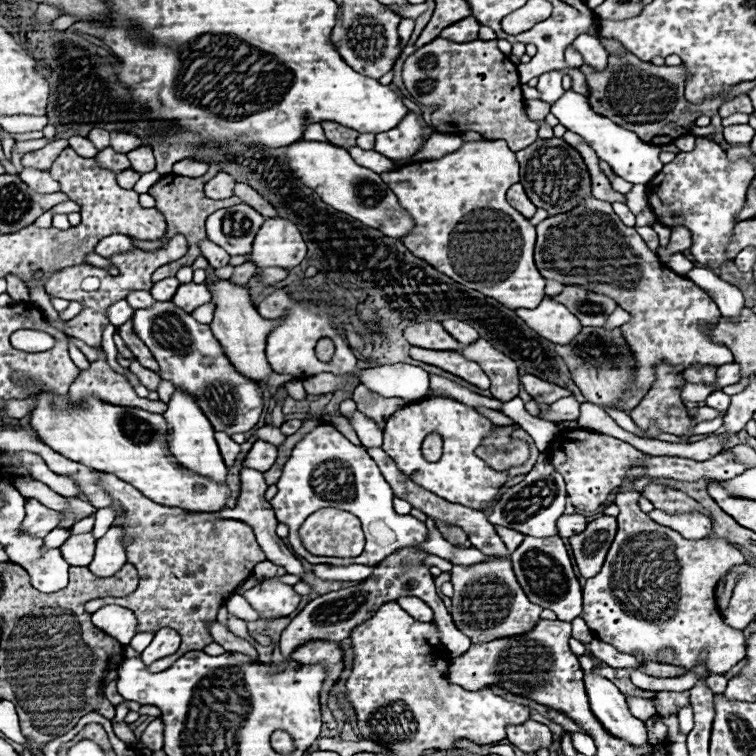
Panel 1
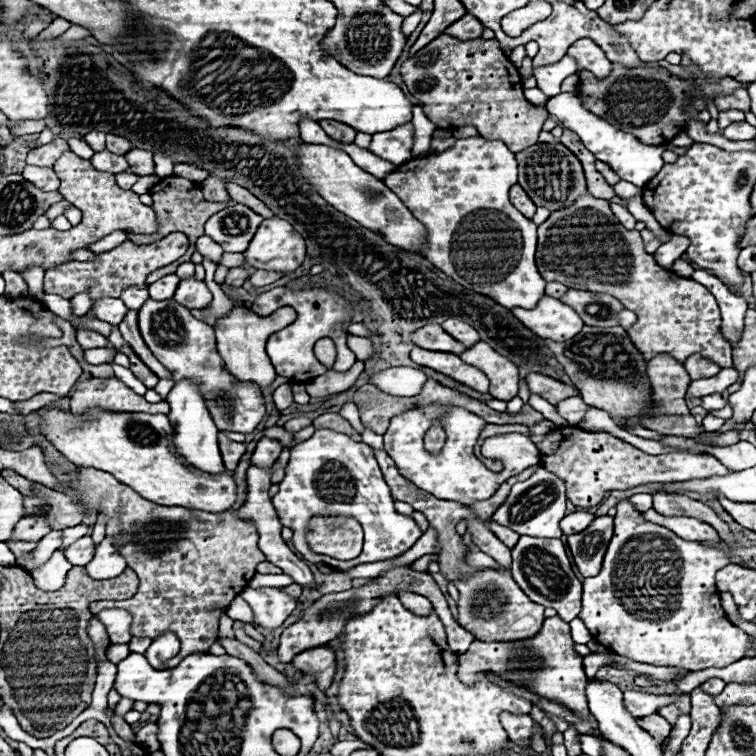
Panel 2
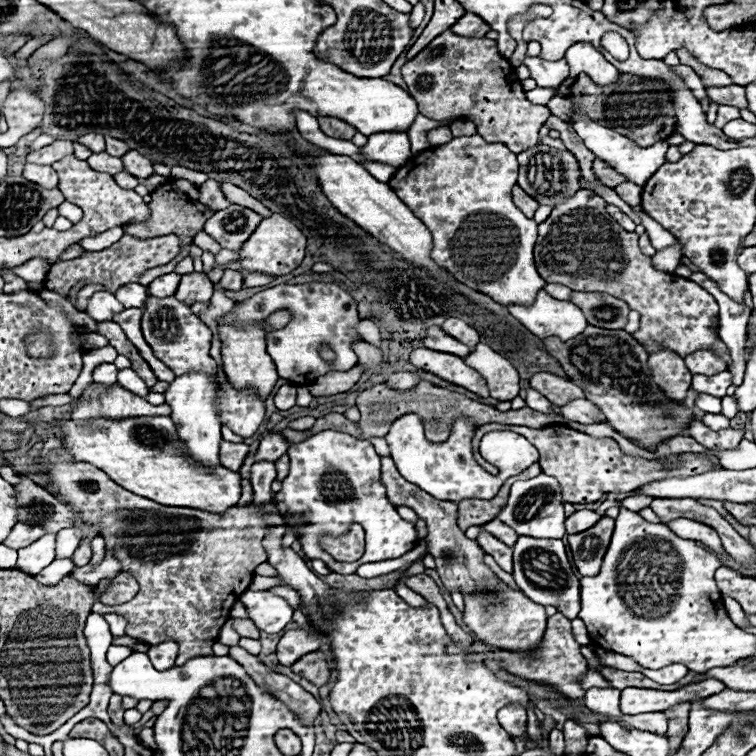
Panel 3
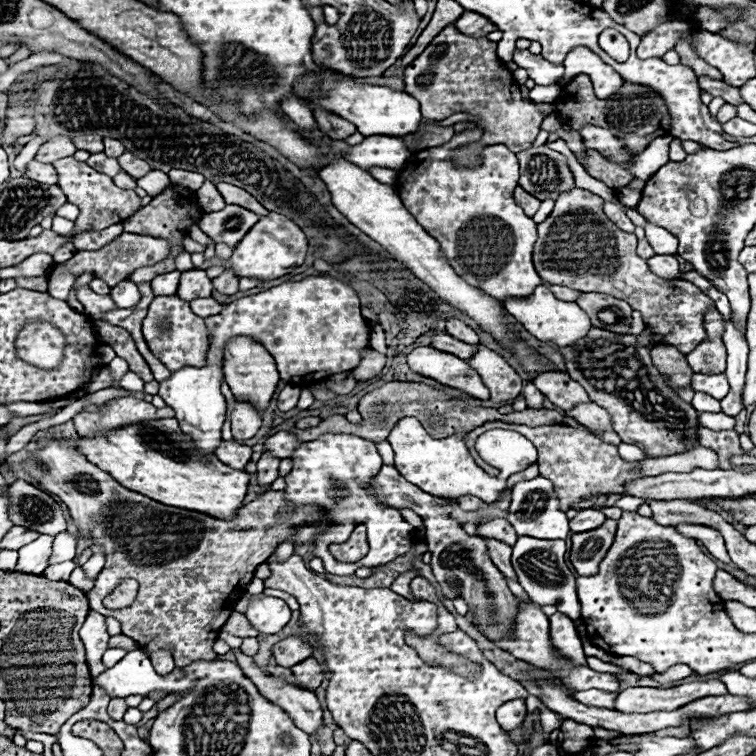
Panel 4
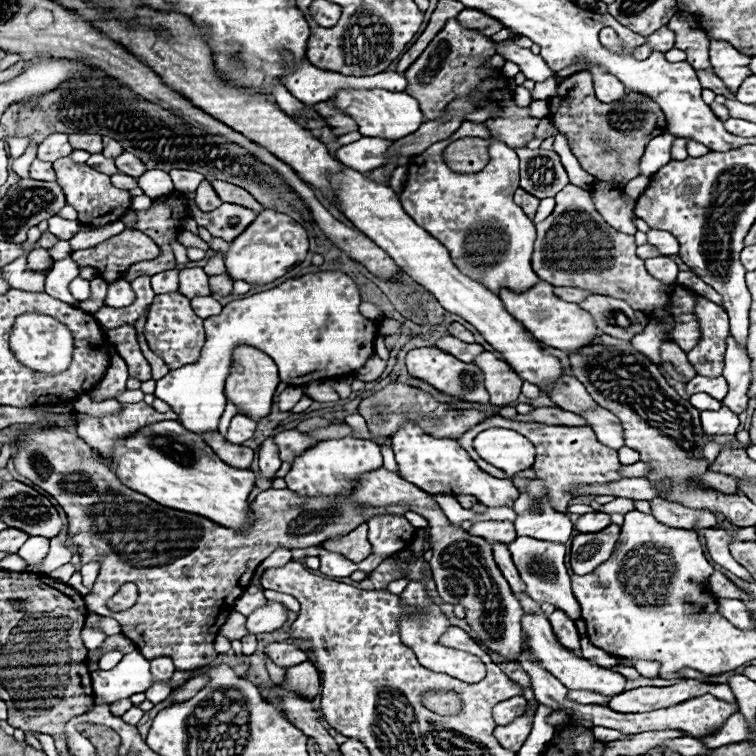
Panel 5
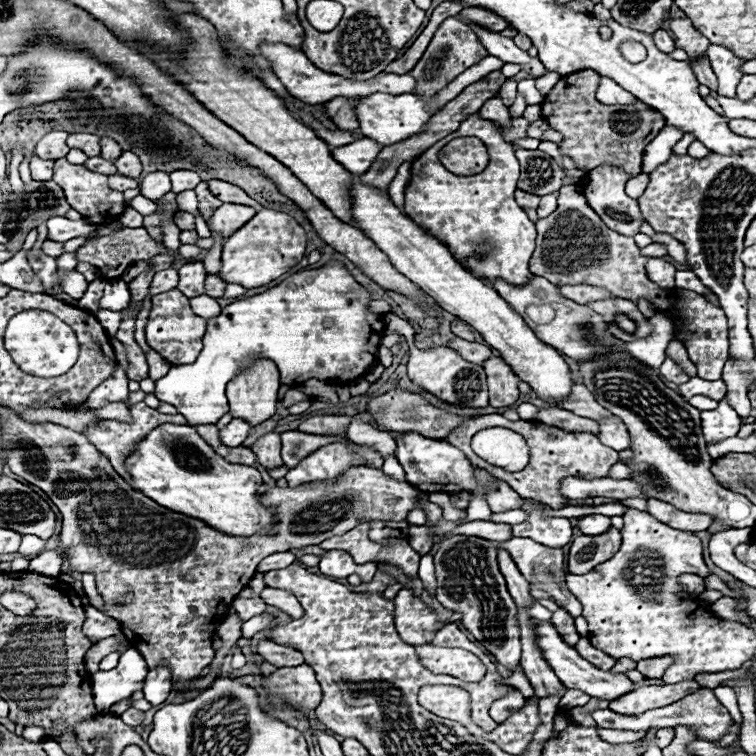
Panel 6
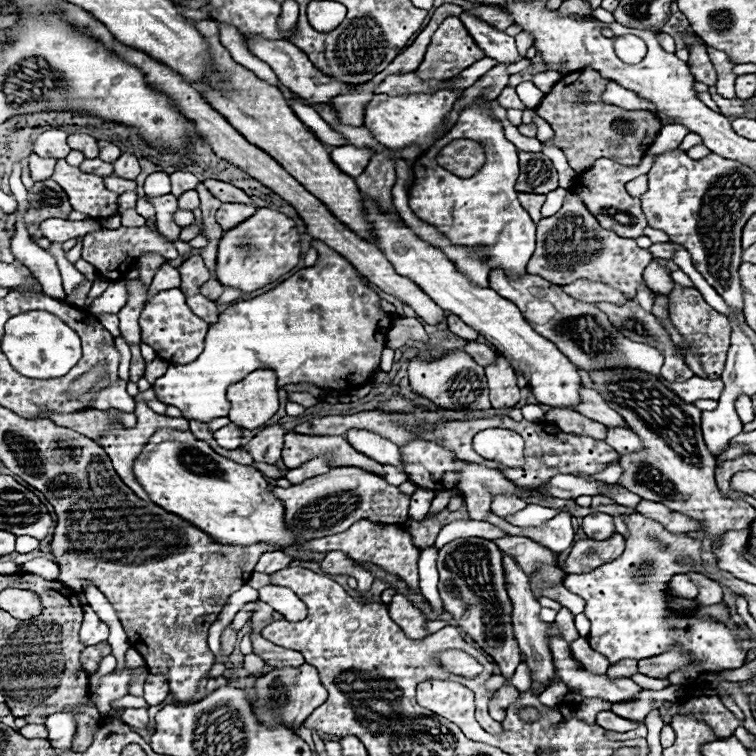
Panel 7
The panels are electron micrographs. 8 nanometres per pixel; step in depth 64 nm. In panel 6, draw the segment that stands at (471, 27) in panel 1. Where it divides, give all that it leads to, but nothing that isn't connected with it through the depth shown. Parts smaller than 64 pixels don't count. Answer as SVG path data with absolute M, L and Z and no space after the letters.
M464 8L458 14L458 18L470 20L472 24L482 24L484 28L490 28L492 32L502 32L504 28L508 28L508 22L502 16L498 16L486 8Z

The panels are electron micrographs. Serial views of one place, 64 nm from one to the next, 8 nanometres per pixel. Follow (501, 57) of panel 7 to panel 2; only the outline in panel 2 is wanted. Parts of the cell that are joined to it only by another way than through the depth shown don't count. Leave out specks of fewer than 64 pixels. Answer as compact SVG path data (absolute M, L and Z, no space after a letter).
M565 55L556 64L542 66L538 70L534 70L534 78L538 80L538 88L542 88L548 96L560 94L560 84L570 74L576 74L576 62L568 55Z

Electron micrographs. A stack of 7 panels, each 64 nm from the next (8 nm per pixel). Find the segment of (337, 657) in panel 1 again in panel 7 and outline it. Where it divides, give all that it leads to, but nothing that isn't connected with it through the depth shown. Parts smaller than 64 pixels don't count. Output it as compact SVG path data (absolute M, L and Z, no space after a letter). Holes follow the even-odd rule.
M302 664L300 668L280 668L272 670L260 678L256 678L254 684L256 696L252 698L252 712L256 714L256 720L260 724L266 724L268 728L284 726L296 734L296 730L304 724L306 716L318 708L318 704L324 704L326 700L326 688L320 684L318 670L310 664ZM282 714L282 718L280 718Z

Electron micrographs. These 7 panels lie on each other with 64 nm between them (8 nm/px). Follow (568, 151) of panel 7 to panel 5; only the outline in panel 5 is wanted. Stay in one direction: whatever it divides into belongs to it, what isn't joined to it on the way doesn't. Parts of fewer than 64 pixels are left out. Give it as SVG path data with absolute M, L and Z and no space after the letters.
M576 72L564 78L556 88L556 94L548 100L548 108L552 124L568 138L568 146L580 166L592 176L604 180L616 178L620 184L626 184L640 174L638 162L644 154L644 146L666 130L662 110L652 100L646 100L646 96L638 96L628 90L626 100L622 102L598 102L590 72Z

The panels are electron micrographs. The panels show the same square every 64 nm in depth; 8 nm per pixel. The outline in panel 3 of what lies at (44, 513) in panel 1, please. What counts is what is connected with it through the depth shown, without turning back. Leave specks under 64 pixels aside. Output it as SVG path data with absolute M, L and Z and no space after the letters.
M18 522L18 524L12 528L10 536L4 540L4 544L6 544L8 548L18 550L18 548L24 548L24 546L32 544L32 542L38 540L42 534L44 534L42 528L38 528L38 526L28 526L28 524L24 524L24 522Z

